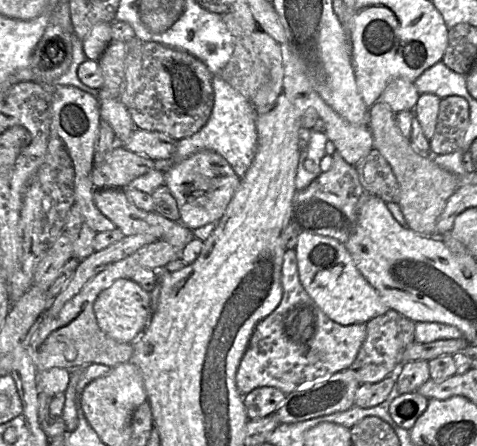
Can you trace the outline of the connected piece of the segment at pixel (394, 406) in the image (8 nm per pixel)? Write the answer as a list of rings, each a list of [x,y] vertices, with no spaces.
[[[417,392],[403,393],[388,404],[388,412],[396,425],[409,430],[428,406],[429,398]]]

